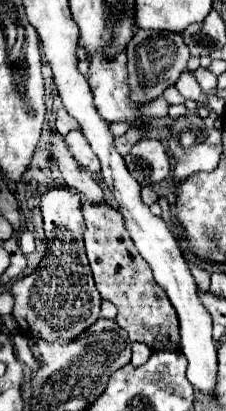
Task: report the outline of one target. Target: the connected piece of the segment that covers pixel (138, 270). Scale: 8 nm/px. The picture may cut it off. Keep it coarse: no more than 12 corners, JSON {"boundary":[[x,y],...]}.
{"boundary":[[82,203],[84,243],[116,323],[180,351],[178,315],[118,207]]}

